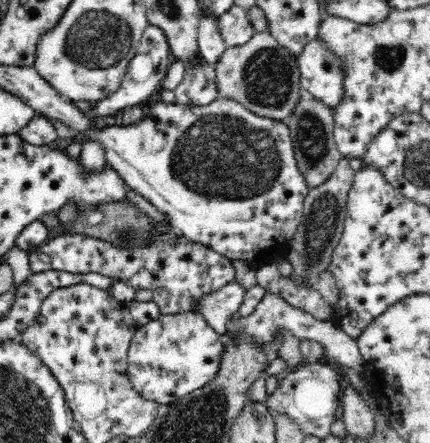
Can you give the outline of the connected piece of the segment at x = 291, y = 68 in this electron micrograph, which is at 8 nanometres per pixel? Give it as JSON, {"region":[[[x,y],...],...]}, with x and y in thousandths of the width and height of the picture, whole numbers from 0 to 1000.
{"region":[[[591,74],[563,104],[528,106],[498,147],[507,223],[540,223],[591,257],[658,271],[684,248],[702,205],[688,133],[637,81]]]}

